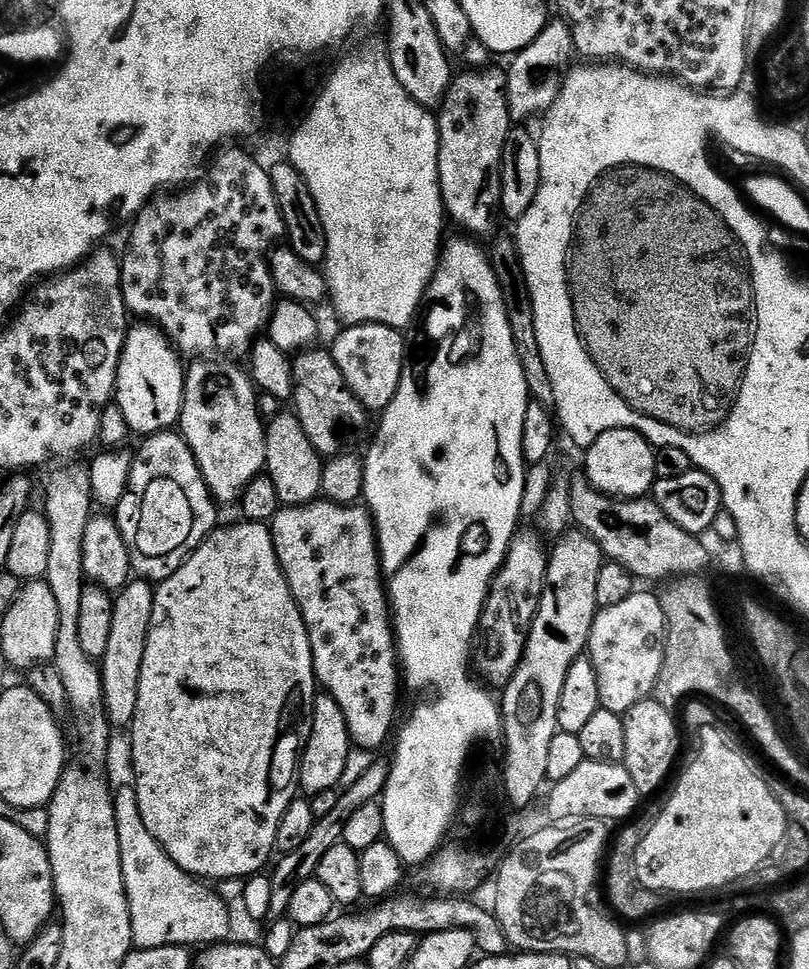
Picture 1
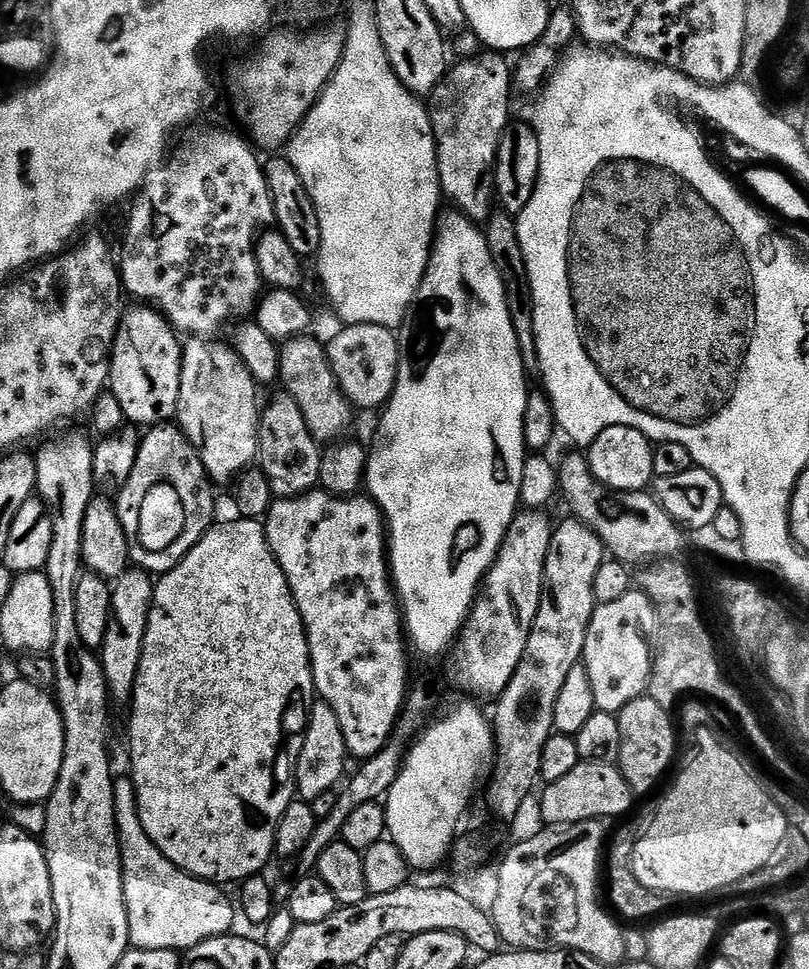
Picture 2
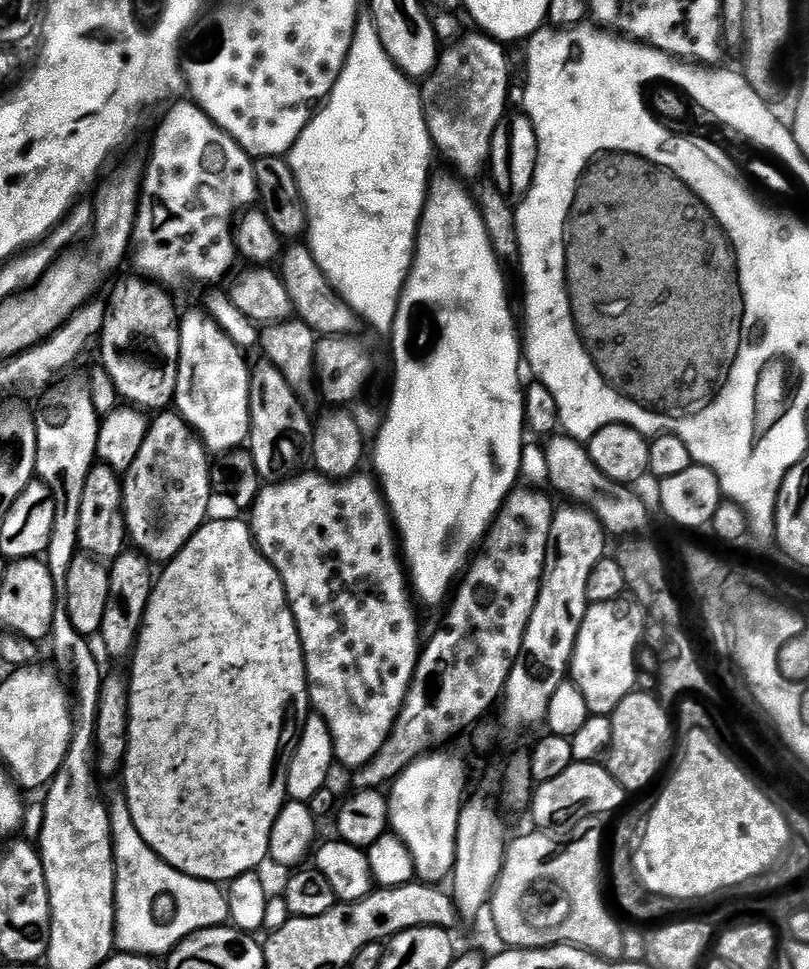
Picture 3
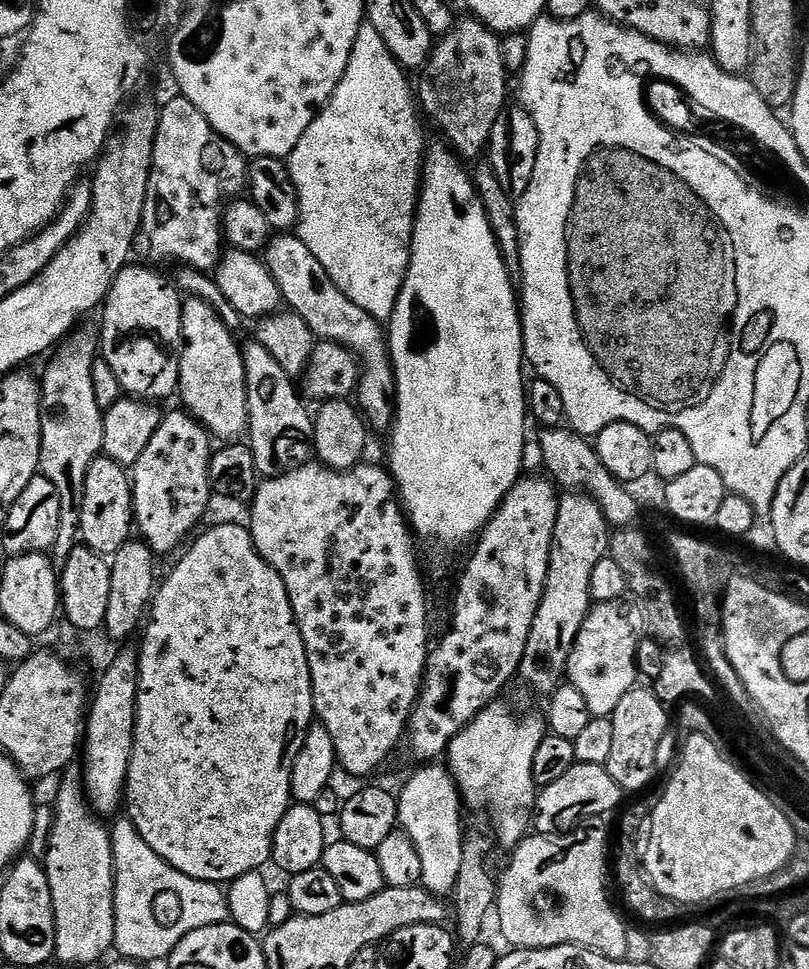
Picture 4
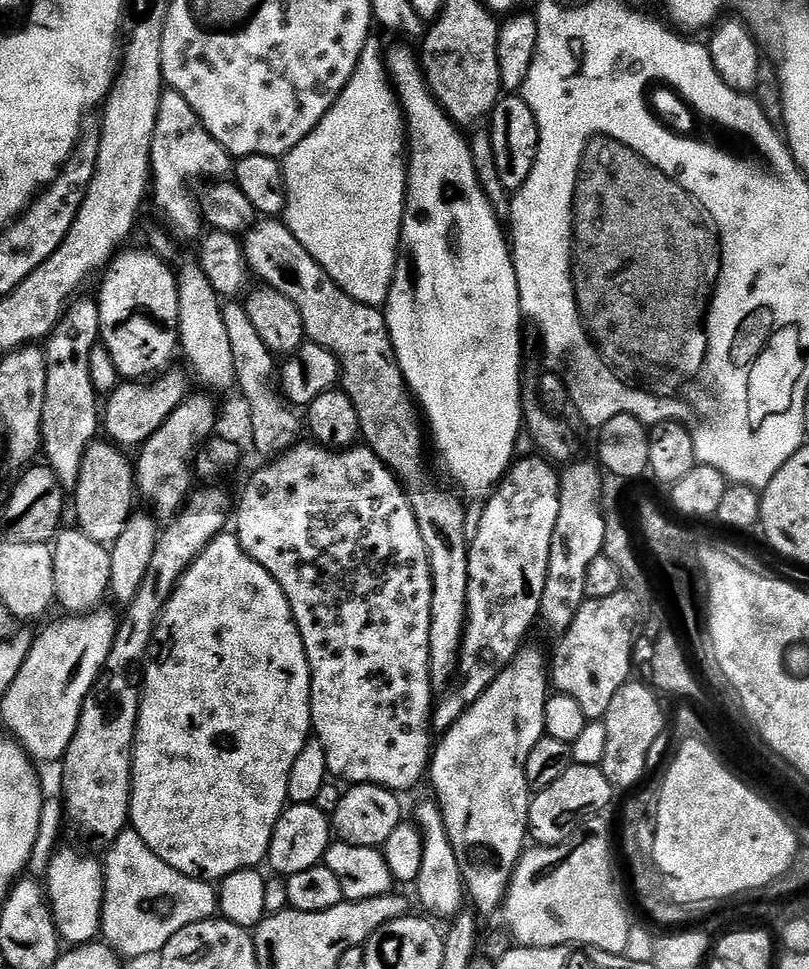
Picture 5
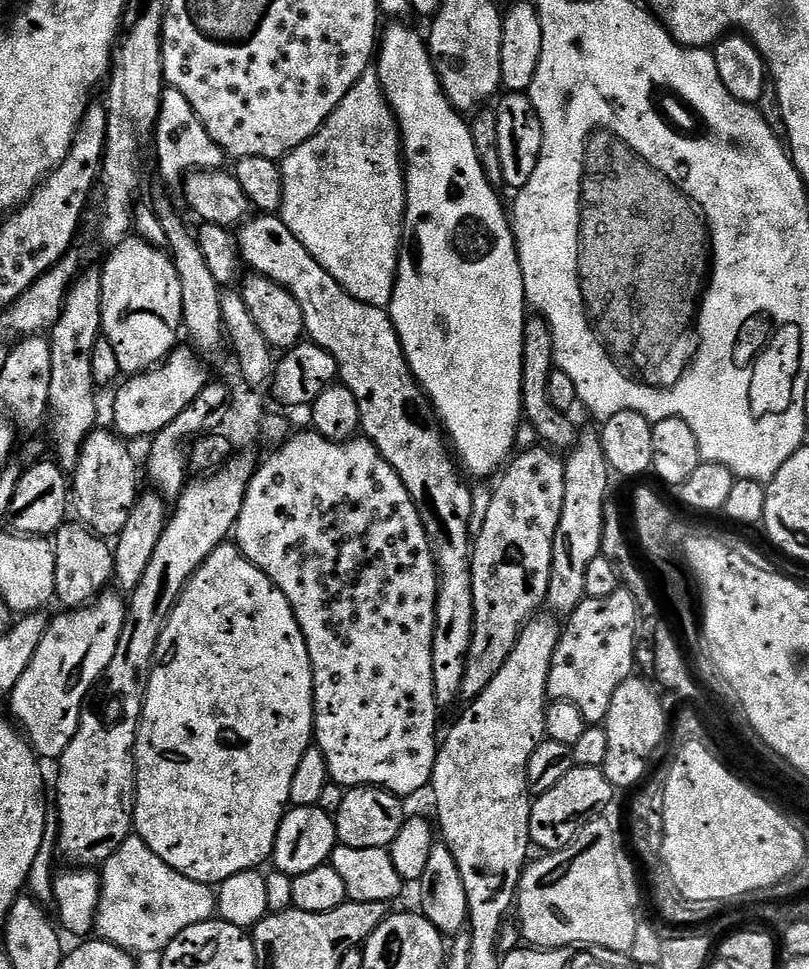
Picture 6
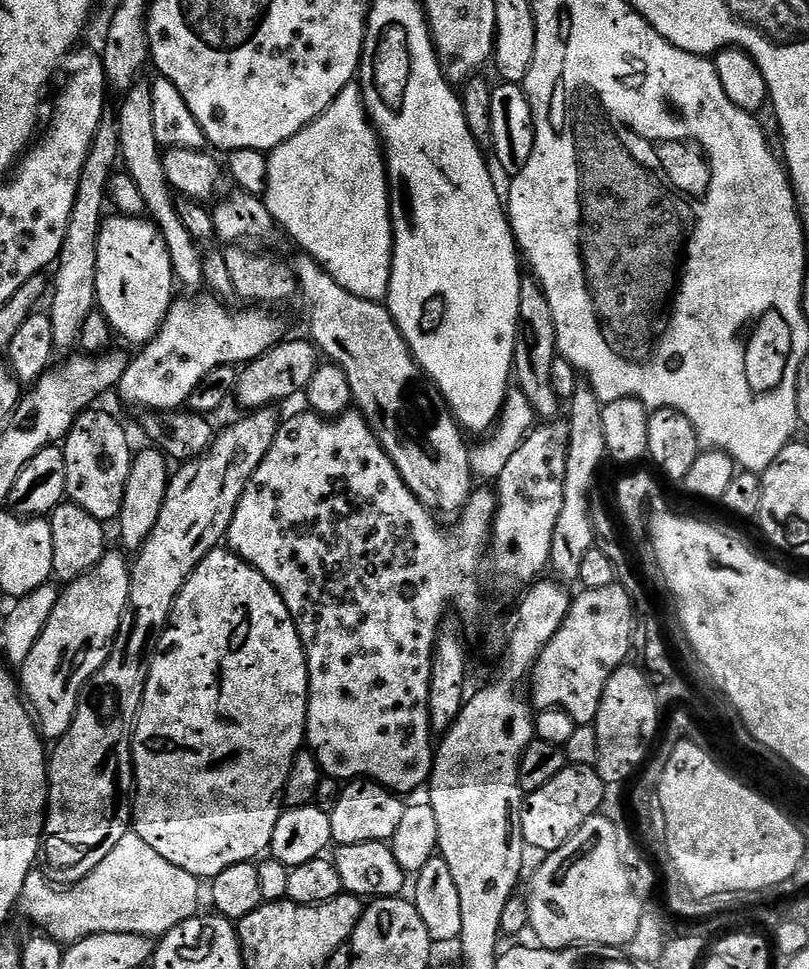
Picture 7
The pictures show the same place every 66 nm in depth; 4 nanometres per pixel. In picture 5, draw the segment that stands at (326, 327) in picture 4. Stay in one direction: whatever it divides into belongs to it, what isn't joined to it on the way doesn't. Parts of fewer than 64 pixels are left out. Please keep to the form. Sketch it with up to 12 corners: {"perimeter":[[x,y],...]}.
{"perimeter":[[265,219],[249,269],[340,361],[363,443],[404,485],[432,571],[432,686],[468,623],[470,520],[428,481],[414,397],[380,308]]}

